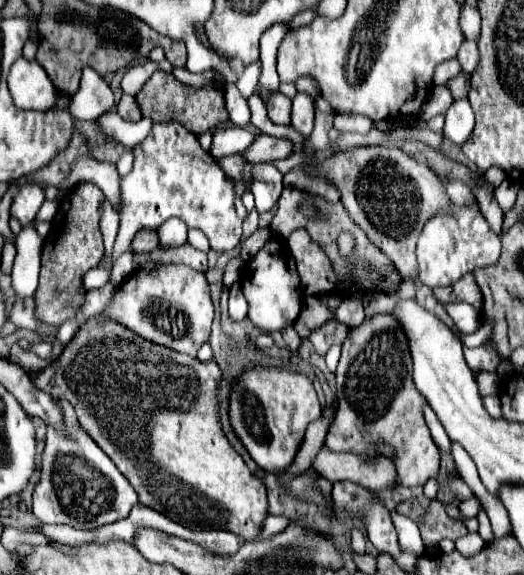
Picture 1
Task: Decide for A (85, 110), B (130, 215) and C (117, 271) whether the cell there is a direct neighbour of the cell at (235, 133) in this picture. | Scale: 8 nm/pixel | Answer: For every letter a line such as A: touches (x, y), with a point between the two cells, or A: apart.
A: apart
B: touches (212, 155)
C: apart

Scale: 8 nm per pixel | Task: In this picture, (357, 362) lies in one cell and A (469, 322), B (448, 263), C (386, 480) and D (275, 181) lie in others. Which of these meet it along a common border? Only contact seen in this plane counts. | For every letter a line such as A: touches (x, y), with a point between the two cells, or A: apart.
A: apart
B: apart
C: touches (350, 453)
D: apart

